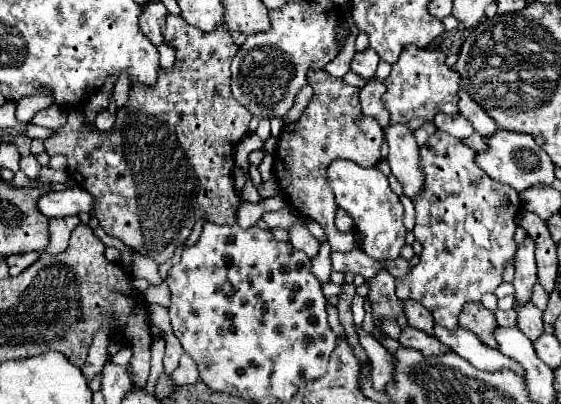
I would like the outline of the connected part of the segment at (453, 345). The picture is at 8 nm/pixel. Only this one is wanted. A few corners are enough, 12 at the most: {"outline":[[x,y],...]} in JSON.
{"outline":[[435,324],[439,338],[455,354],[479,370],[521,366],[481,344],[473,332],[447,330]]}

